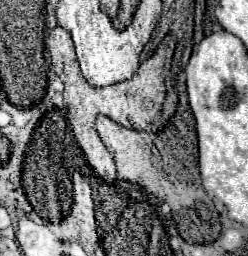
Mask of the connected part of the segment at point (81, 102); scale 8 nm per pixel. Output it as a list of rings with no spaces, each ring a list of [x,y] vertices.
[[[62,27],[52,29],[52,33],[50,33],[48,41],[46,41],[46,47],[50,51],[54,71],[64,81],[64,101],[66,101],[66,109],[68,109],[68,121],[72,125],[74,137],[76,137],[78,145],[82,147],[88,163],[94,167],[94,171],[104,181],[114,181],[116,179],[116,165],[114,165],[114,159],[110,157],[110,151],[102,145],[98,133],[94,131],[96,115],[100,115],[100,113],[108,115],[112,121],[122,123],[128,129],[148,129],[152,125],[152,119],[162,111],[162,103],[164,103],[166,94],[165,73],[170,65],[170,63],[167,63],[172,61],[175,46],[176,44],[172,38],[166,36],[158,45],[156,53],[138,67],[138,71],[136,71],[136,75],[132,79],[98,89],[98,87],[92,87],[82,77],[76,55],[74,55],[74,45],[72,45],[70,33],[66,29],[62,29]]]

